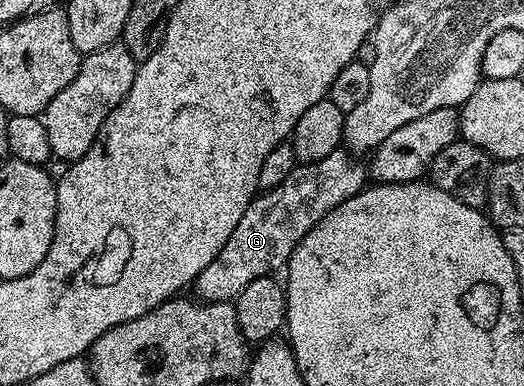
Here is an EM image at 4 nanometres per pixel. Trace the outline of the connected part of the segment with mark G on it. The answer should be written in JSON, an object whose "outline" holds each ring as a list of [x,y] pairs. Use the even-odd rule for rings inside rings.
{"outline":[[[340,147],[317,162],[299,164],[281,186],[256,195],[245,214],[241,214],[233,234],[229,234],[221,254],[195,280],[193,288],[199,291],[198,299],[234,301],[254,279],[270,277],[274,268],[282,269],[314,224],[321,222],[329,210],[363,191],[369,180],[369,168],[359,160],[362,159]]]}

